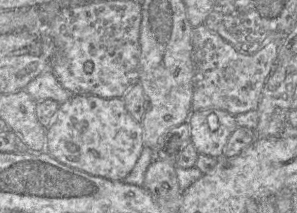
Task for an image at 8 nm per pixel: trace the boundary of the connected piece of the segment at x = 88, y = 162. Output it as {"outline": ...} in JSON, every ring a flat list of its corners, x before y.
{"outline":[[73,95,59,105,57,114,46,130,46,152,59,162,88,174,110,180,123,180,134,168,143,147,143,127,125,107,123,98,102,98,95,95]]}

